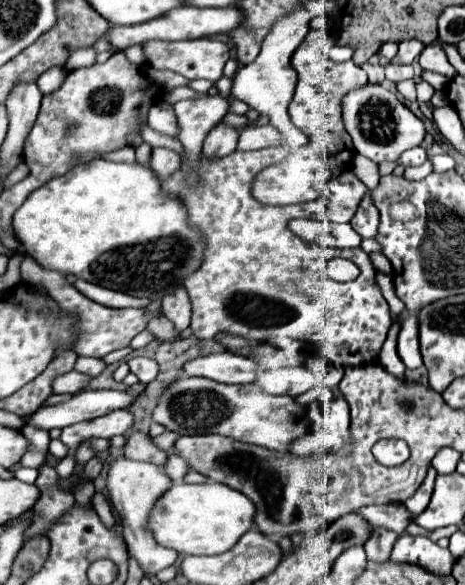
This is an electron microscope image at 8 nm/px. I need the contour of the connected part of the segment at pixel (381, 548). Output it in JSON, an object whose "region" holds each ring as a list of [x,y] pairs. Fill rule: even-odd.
{"region":[[[374,527],[374,531],[370,531],[370,539],[364,543],[368,559],[388,561],[392,545],[396,539],[398,539],[398,535],[394,531],[384,529],[384,527]]]}

